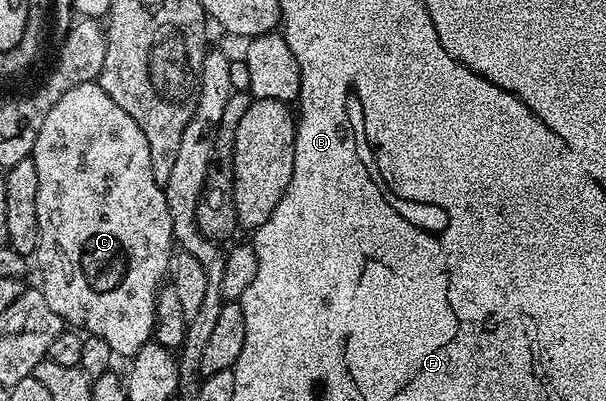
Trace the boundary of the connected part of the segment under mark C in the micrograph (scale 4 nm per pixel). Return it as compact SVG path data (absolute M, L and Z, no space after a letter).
M100 83L74 86L51 106L47 119L43 121L43 130L39 130L39 138L35 138L32 160L35 162L35 171L39 174L39 191L35 193L35 214L39 214L39 246L35 253L35 260L41 263L41 284L39 291L43 298L47 298L47 306L63 318L66 325L80 330L90 336L103 338L107 346L118 357L131 358L144 344L150 343L155 324L155 302L157 291L161 289L163 281L171 268L171 261L175 255L175 241L171 226L171 210L167 210L167 198L162 185L155 182L155 174L151 174L151 150L147 150L147 138L143 138L143 130L139 130L139 122L122 110L101 88Z

